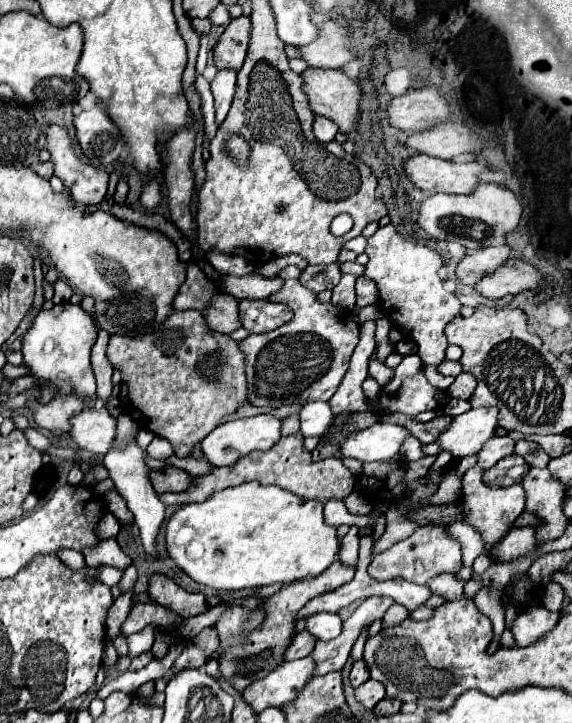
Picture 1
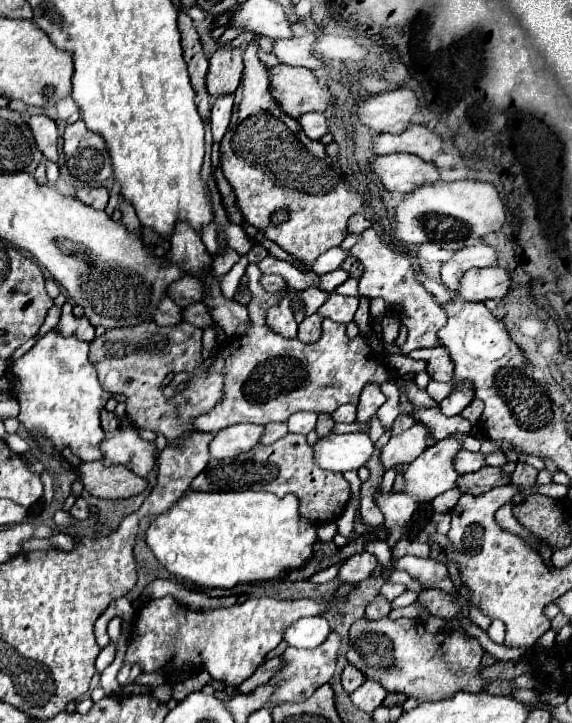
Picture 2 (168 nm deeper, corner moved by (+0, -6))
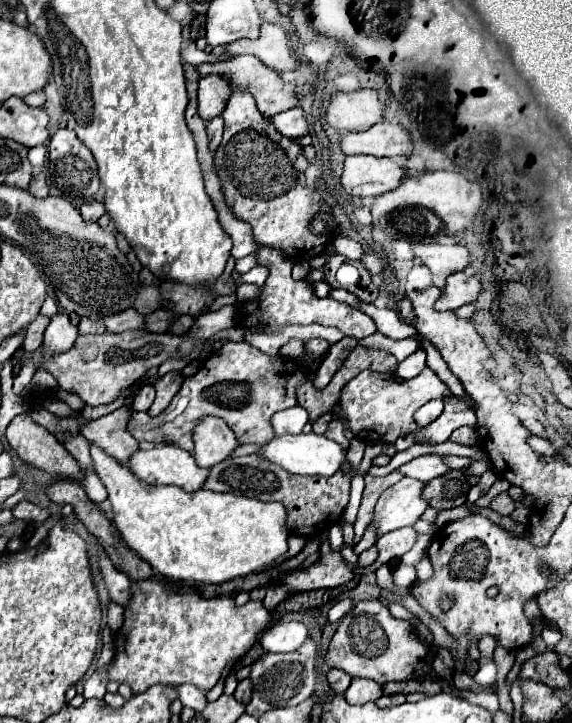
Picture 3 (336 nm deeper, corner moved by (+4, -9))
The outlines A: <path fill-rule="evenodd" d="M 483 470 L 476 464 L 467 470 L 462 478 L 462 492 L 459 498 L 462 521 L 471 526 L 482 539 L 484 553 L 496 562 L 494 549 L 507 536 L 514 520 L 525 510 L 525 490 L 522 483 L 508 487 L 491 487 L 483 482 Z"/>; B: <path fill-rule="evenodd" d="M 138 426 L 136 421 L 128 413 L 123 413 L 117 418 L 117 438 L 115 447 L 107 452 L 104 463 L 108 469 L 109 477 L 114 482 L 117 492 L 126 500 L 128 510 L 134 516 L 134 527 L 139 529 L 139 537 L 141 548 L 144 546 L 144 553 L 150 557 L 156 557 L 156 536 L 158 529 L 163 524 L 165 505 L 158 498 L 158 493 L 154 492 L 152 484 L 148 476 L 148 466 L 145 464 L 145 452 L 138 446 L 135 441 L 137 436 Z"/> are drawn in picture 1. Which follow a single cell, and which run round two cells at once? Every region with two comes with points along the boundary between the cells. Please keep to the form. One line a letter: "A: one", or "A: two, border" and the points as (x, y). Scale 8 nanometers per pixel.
A: one
B: one

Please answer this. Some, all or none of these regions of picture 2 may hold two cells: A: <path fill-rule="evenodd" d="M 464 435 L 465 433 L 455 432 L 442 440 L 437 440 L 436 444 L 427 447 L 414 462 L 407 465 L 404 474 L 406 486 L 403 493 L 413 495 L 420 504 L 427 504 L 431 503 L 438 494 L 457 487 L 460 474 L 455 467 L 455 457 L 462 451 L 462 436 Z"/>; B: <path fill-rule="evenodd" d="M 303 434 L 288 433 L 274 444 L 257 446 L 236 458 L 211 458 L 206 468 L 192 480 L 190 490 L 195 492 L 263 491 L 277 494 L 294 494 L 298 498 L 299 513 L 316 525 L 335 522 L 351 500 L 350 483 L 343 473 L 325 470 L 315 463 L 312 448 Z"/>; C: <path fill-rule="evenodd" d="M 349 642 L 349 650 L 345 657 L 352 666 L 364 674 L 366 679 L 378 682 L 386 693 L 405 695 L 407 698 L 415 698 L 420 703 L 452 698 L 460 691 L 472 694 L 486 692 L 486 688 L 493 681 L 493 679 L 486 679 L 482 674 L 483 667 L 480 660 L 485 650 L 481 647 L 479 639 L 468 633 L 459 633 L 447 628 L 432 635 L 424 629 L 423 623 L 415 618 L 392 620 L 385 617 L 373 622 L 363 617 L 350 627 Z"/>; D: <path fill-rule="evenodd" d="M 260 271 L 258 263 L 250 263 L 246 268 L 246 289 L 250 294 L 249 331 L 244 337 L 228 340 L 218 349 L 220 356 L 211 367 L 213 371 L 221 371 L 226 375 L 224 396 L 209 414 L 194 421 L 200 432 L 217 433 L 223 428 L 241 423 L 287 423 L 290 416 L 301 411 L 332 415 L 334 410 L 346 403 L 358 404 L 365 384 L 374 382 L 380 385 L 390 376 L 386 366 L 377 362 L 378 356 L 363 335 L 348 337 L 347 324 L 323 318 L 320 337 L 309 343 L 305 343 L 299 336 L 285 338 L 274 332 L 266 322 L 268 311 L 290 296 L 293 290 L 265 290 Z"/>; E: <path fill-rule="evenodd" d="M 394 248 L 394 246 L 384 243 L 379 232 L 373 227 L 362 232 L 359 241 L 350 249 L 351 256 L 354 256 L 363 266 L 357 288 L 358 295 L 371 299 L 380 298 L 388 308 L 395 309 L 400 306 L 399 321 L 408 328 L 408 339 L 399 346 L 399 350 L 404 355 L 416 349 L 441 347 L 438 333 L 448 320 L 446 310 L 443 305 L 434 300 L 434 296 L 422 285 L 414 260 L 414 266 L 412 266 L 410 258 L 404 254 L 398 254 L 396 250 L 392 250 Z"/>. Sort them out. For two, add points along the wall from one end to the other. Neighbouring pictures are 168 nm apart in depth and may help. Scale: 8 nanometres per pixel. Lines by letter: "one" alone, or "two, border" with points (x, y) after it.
A: one
B: one
C: one
D: one
E: one

